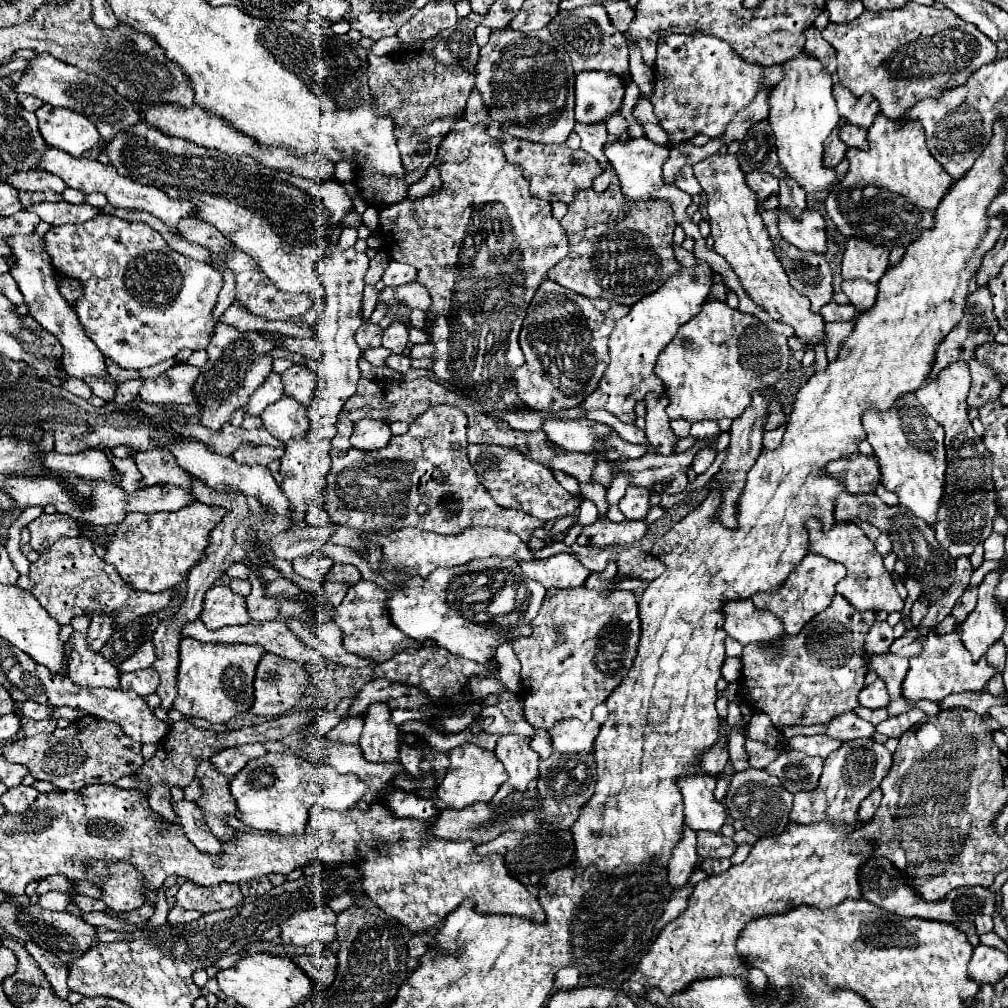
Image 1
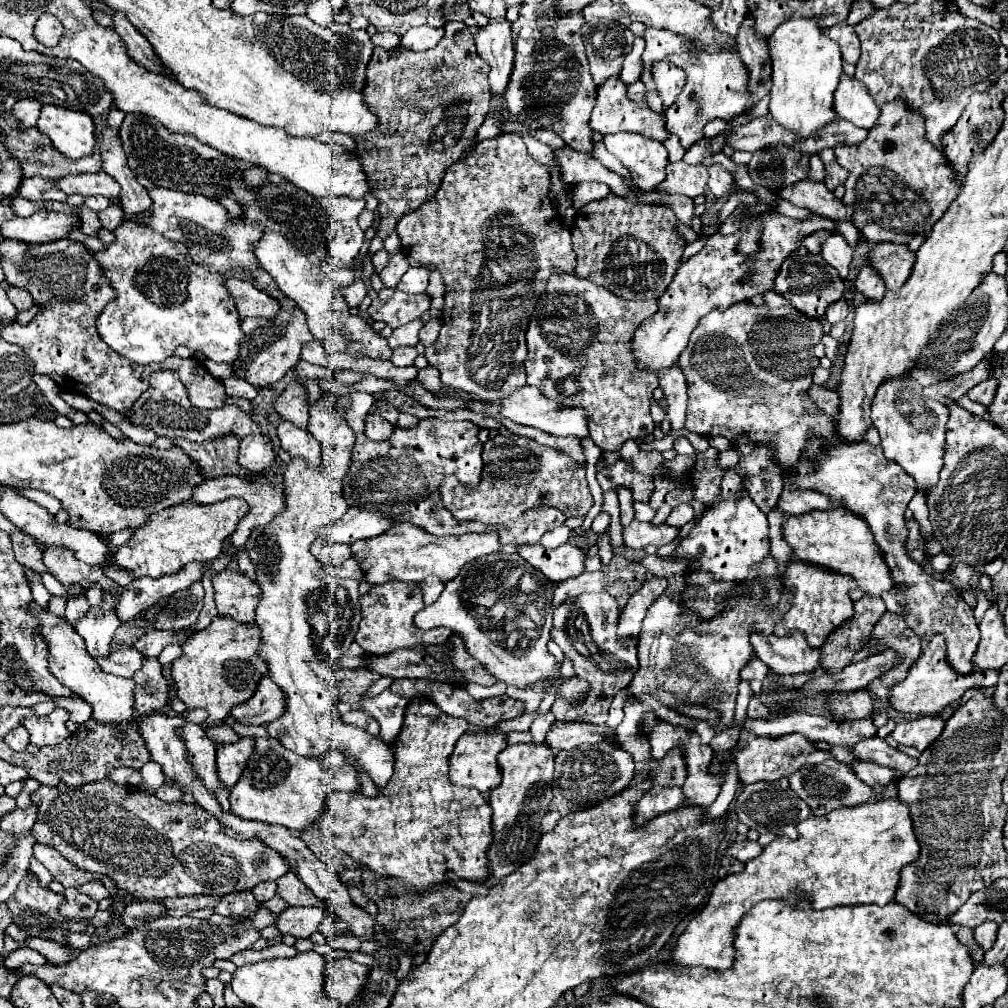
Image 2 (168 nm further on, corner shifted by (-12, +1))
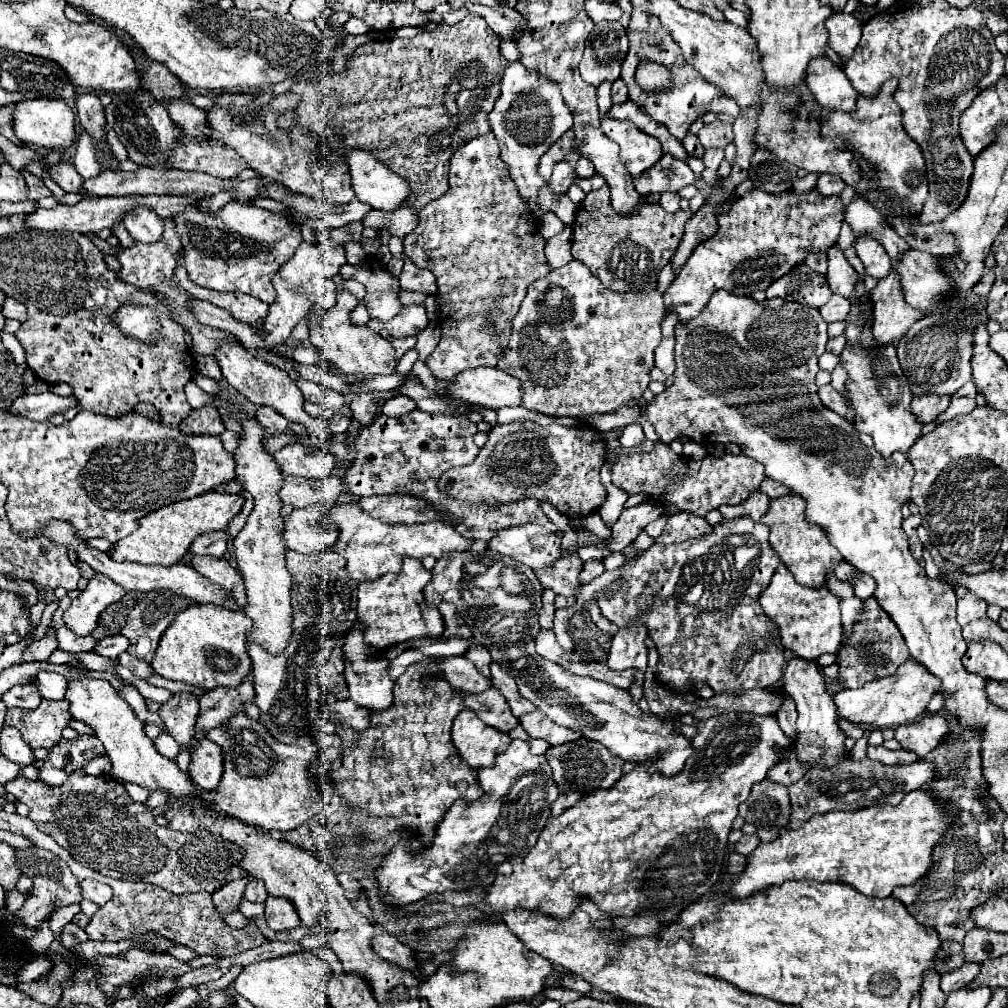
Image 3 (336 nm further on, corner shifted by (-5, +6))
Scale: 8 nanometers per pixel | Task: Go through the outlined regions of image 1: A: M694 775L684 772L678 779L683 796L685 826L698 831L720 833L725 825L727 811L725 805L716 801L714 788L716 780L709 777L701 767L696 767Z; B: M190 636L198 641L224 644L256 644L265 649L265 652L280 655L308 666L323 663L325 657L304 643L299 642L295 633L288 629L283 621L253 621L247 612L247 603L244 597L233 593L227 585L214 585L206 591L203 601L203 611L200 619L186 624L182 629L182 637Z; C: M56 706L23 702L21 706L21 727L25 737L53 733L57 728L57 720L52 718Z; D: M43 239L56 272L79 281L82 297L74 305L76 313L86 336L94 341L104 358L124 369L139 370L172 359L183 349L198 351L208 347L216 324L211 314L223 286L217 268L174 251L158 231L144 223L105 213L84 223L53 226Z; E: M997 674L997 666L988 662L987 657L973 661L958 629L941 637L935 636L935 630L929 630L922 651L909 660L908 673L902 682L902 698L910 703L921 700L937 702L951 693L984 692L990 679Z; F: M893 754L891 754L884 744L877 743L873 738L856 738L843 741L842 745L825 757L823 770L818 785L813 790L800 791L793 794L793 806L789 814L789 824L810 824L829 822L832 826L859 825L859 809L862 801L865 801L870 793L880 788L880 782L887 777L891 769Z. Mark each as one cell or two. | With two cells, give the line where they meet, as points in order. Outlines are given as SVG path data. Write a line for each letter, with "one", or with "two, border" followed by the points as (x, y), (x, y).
A: one
B: two, border (200, 618), (212, 630), (227, 625), (251, 622)
C: two, border (21, 716), (25, 715), (35, 719), (51, 718)
D: one
E: one
F: one

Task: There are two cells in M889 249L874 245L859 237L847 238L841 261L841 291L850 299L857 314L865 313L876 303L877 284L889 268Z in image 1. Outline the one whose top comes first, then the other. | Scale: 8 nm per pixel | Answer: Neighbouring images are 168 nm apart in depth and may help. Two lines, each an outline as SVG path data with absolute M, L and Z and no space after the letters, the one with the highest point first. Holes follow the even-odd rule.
M859 237L847 238L841 261L842 280L863 279L877 285L889 268L890 251Z
M863 279L844 280L841 291L850 299L850 304L855 307L857 314L865 313L876 303L877 285Z

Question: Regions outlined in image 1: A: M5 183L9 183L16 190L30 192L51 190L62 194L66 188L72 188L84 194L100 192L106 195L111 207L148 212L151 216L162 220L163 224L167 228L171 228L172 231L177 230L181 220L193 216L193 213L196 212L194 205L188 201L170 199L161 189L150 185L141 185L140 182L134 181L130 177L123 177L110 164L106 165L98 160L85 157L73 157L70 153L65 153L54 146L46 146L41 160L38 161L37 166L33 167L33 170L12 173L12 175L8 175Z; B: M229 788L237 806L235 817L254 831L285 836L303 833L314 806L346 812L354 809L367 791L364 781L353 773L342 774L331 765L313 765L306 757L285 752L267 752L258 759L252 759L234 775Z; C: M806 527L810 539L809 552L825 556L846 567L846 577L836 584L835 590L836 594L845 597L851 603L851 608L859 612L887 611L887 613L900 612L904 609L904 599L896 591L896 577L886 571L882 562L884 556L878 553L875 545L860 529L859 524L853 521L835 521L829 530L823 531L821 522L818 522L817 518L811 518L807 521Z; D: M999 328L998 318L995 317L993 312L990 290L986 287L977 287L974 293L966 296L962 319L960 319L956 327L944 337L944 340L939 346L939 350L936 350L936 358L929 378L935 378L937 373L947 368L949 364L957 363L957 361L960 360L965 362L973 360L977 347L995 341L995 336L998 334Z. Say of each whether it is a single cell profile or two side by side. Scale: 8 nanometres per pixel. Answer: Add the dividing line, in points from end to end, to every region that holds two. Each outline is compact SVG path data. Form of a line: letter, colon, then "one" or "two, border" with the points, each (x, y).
A: two, border (33, 170), (40, 169), (51, 172), (67, 187)
B: one
C: one
D: one

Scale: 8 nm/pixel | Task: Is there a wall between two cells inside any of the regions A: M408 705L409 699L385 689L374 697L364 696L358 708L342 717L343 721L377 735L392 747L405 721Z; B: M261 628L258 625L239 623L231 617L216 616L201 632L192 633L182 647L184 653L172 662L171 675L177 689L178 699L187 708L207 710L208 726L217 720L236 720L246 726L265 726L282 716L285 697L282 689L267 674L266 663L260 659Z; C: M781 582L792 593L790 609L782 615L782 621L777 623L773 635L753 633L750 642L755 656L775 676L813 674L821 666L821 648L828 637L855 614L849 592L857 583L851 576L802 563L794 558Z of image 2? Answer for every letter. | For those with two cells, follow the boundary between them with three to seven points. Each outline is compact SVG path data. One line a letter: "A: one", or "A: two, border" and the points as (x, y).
A: two, border (358, 707), (374, 719), (379, 727), (378, 735)
B: two, border (266, 674), (257, 682), (252, 695), (244, 702), (238, 703), (228, 712), (230, 719)
C: two, border (773, 635), (784, 636), (793, 630), (798, 630), (811, 647), (820, 649)

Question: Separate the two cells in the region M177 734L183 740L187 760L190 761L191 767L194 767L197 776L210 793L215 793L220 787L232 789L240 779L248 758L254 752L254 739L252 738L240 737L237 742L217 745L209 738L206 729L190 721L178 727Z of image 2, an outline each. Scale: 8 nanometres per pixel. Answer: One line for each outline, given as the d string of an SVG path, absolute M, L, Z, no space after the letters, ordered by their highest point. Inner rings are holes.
M185 722L177 728L178 737L183 740L187 760L194 767L197 776L210 793L223 787L218 778L216 766L217 744L207 735L206 729L193 722Z
M240 737L237 742L231 744L217 745L216 766L223 787L228 789L234 787L252 752L254 752L254 739L248 737Z

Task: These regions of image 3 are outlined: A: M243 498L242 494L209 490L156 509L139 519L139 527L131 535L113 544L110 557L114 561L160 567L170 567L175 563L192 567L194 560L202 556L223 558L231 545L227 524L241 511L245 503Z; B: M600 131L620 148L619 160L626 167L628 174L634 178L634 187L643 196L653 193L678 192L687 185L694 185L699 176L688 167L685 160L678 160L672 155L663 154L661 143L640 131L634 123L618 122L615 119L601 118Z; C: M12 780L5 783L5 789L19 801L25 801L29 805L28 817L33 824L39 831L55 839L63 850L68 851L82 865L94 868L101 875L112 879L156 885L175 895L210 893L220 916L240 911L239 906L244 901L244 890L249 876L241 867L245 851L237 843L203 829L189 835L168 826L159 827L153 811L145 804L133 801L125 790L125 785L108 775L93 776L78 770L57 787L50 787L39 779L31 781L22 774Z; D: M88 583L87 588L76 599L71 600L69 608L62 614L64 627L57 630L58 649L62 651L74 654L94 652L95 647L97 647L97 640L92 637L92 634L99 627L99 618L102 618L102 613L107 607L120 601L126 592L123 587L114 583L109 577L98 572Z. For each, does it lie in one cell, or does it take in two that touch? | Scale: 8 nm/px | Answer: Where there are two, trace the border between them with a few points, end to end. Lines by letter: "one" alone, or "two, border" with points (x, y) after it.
A: two, border (225, 530), (215, 530), (211, 533), (201, 534), (188, 547), (180, 562)
B: two, border (663, 155), (653, 166), (634, 178)
C: two, border (247, 878), (230, 880), (211, 893)
D: two, border (64, 626), (79, 636), (91, 636)

